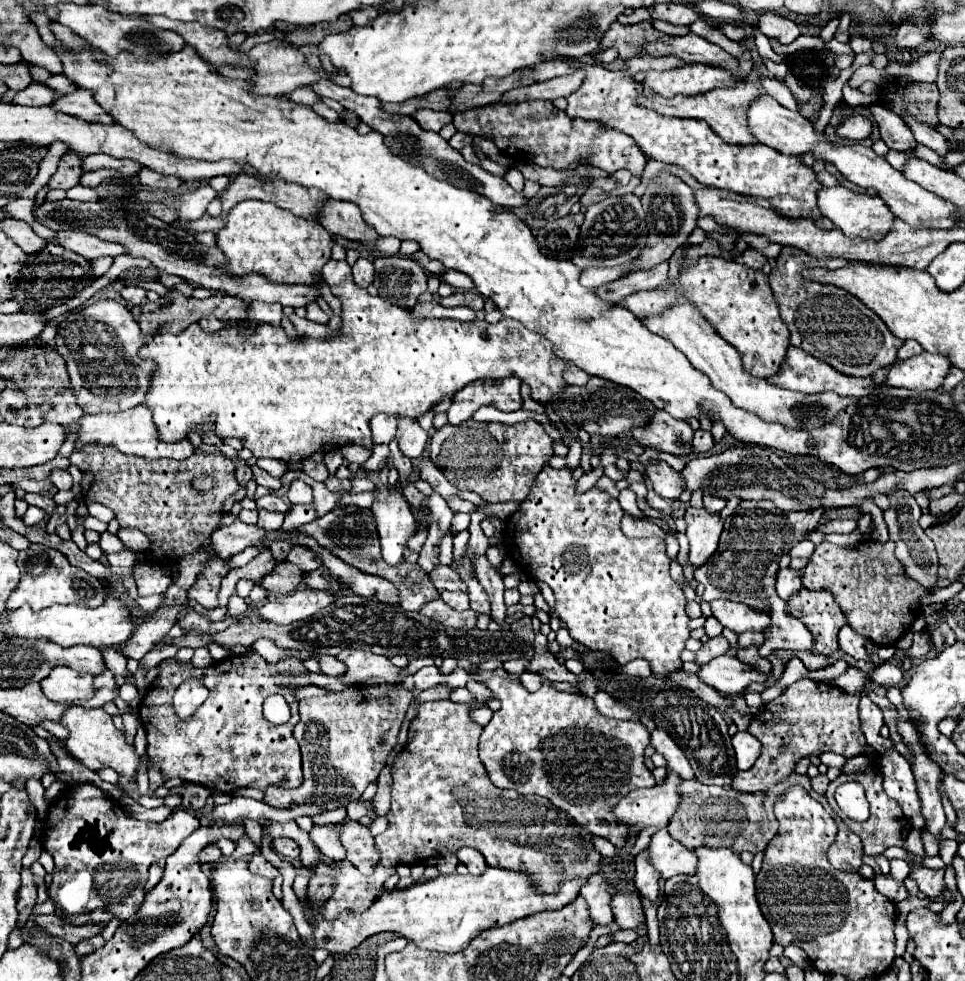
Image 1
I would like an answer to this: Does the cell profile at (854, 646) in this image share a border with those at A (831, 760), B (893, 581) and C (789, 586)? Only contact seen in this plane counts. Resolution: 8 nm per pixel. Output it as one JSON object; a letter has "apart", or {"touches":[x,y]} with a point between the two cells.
{"A":"apart","B":{"touches":[862,634]},"C":"apart"}

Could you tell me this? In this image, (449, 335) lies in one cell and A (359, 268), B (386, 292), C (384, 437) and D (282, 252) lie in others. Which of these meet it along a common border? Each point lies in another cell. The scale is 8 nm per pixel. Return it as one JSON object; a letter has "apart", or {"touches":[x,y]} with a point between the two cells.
{"A":{"touches":[354,280]},"B":{"touches":[393,303]},"C":{"touches":[371,419]},"D":{"touches":[323,265]}}

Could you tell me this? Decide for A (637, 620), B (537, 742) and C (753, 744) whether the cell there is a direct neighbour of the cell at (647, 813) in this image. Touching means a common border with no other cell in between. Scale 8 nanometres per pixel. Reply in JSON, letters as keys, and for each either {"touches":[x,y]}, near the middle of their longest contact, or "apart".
{"A":"apart","B":{"touches":[620,800]},"C":"apart"}

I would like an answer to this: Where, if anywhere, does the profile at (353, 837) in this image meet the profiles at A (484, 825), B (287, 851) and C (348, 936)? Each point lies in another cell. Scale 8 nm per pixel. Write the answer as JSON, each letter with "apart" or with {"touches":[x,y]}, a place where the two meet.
{"A":{"touches":[373,865]},"B":"apart","C":"apart"}

